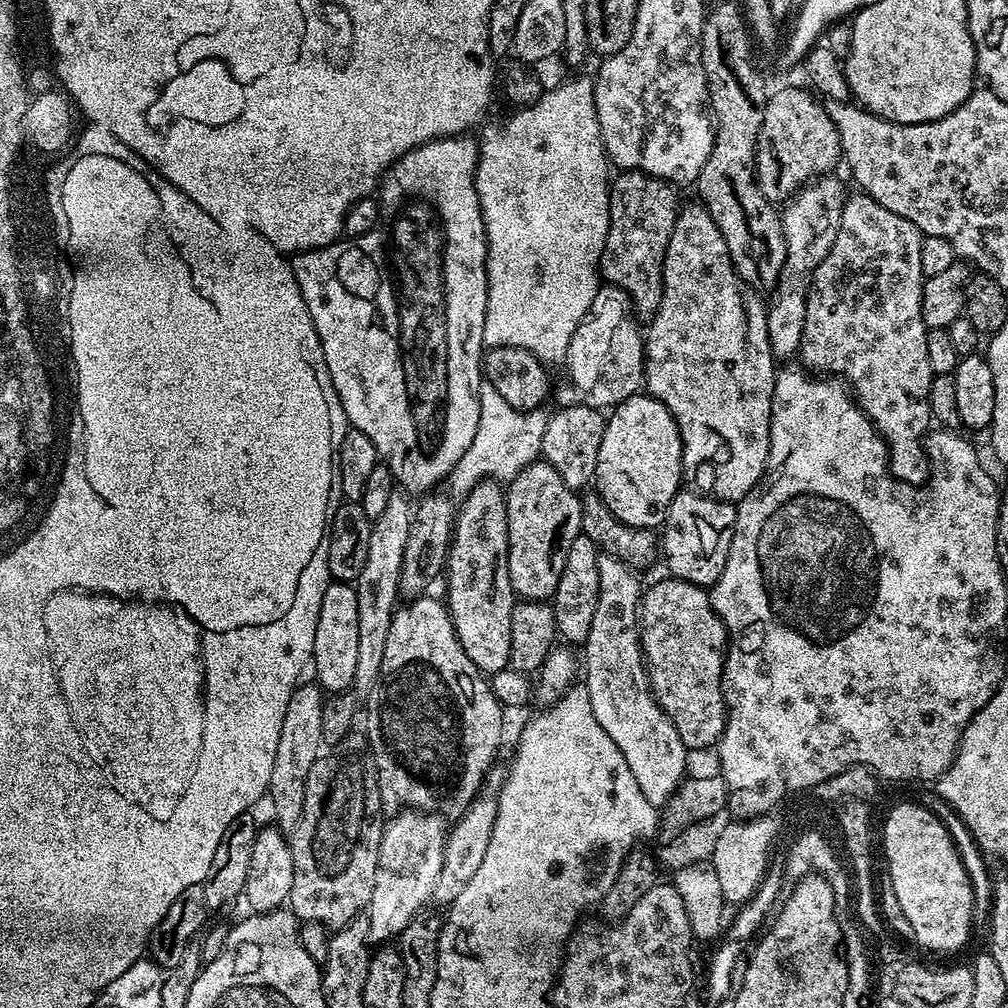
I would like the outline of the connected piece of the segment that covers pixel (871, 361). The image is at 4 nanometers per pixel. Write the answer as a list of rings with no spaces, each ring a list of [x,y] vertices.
[[[855,194],[856,196],[848,196],[844,202],[844,210],[840,214],[840,229],[838,234],[834,238],[834,244],[830,246],[828,253],[824,258],[820,260],[820,264],[816,268],[813,268],[810,273],[810,283],[806,288],[806,320],[804,322],[804,329],[802,330],[802,342],[800,343],[800,350],[798,353],[798,360],[805,369],[811,370],[816,374],[827,374],[832,378],[839,378],[850,389],[855,401],[860,405],[860,409],[870,417],[872,424],[876,427],[877,432],[880,433],[880,437],[883,438],[884,443],[888,446],[888,463],[891,467],[893,476],[898,480],[904,480],[907,484],[915,484],[917,486],[923,485],[927,481],[930,475],[930,461],[928,459],[928,453],[926,451],[926,437],[933,427],[934,421],[932,418],[932,411],[930,410],[930,386],[932,385],[933,372],[930,370],[930,358],[926,351],[926,334],[929,328],[924,324],[922,318],[922,290],[924,289],[924,282],[926,277],[922,274],[922,254],[920,253],[920,242],[922,234],[915,228],[913,224],[906,218],[902,218],[898,214],[894,214],[890,210],[886,210],[878,202],[874,202],[870,197],[863,194]]]

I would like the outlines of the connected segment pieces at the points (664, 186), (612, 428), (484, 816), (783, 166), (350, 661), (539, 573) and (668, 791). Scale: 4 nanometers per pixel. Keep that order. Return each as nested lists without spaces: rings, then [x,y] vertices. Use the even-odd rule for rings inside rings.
[[[624,170],[619,175],[617,180],[615,177],[611,181],[608,190],[608,233],[598,272],[609,285],[620,288],[627,295],[635,315],[648,322],[662,302],[662,261],[676,221],[677,189],[669,181],[647,176],[644,172]]]
[[[635,394],[611,409],[604,425],[602,446],[598,446],[594,488],[620,521],[635,528],[659,529],[668,513],[670,502],[681,491],[683,467],[680,431],[670,410],[666,410],[662,402],[647,394]]]
[[[494,766],[488,772],[481,785],[480,792],[472,800],[470,806],[463,814],[457,817],[455,824],[449,829],[445,839],[442,868],[438,874],[438,880],[434,884],[431,901],[442,906],[449,907],[458,894],[466,890],[467,883],[474,878],[480,866],[482,866],[483,855],[489,846],[490,834],[493,833],[494,818],[497,817],[497,798],[500,788],[504,784],[505,771]]]
[[[784,88],[773,96],[771,93],[764,106],[756,143],[756,184],[766,199],[773,202],[791,200],[801,186],[817,174],[831,173],[835,169],[832,167],[842,160],[838,130],[830,122],[827,107],[804,88]]]
[[[348,582],[329,583],[322,598],[322,610],[318,610],[318,626],[314,630],[314,650],[310,662],[316,668],[315,683],[325,693],[347,692],[354,682],[354,670],[358,663],[358,594],[355,587]]]
[[[535,462],[524,467],[513,480],[507,481],[504,501],[512,591],[526,600],[551,601],[558,578],[562,578],[562,566],[566,566],[570,542],[581,535],[580,496],[562,482],[562,474],[558,474],[553,464]]]
[[[603,554],[598,558],[598,606],[594,609],[594,622],[590,626],[590,638],[586,638],[586,642],[582,645],[582,652],[584,652],[584,660],[582,656],[582,680],[584,676],[584,681],[582,681],[582,684],[586,689],[586,699],[592,707],[594,718],[598,718],[598,726],[602,726],[602,730],[606,730],[606,734],[610,734],[610,738],[614,738],[614,746],[618,746],[618,750],[622,750],[622,758],[626,758],[626,766],[630,766],[630,774],[634,774],[634,782],[638,782],[646,801],[650,802],[653,808],[660,810],[674,795],[681,781],[685,779],[684,767],[688,764],[690,752],[689,749],[684,747],[682,738],[678,738],[678,732],[674,730],[674,724],[670,722],[666,713],[661,710],[660,704],[657,703],[656,697],[652,694],[652,689],[648,686],[648,670],[644,666],[644,654],[640,651],[640,622],[638,619],[642,583],[640,584],[640,580],[636,576],[639,575],[618,558]]]

